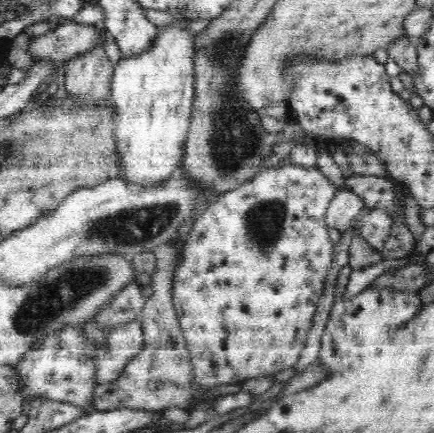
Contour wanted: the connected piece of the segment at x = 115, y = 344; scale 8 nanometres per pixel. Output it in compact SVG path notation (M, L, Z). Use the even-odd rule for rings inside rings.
M130 320L126 322L126 325L116 325L114 331L108 333L106 339L108 339L108 351L98 351L98 357L95 357L95 351L93 351L93 385L118 379L124 371L126 361L143 351L144 336L142 336L142 327L138 321Z

